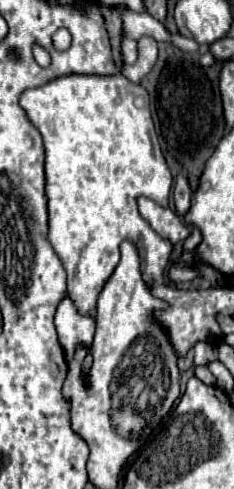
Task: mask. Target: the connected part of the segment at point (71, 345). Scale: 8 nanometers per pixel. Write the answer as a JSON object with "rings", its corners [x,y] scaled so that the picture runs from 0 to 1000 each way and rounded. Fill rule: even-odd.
{"rings":[[[278,605],[235,642],[235,675],[252,687],[252,703],[269,712],[278,736],[303,740],[312,724],[338,708],[363,708],[372,716],[389,712],[406,654],[389,646],[329,642],[329,630],[295,613],[295,605]]]}

